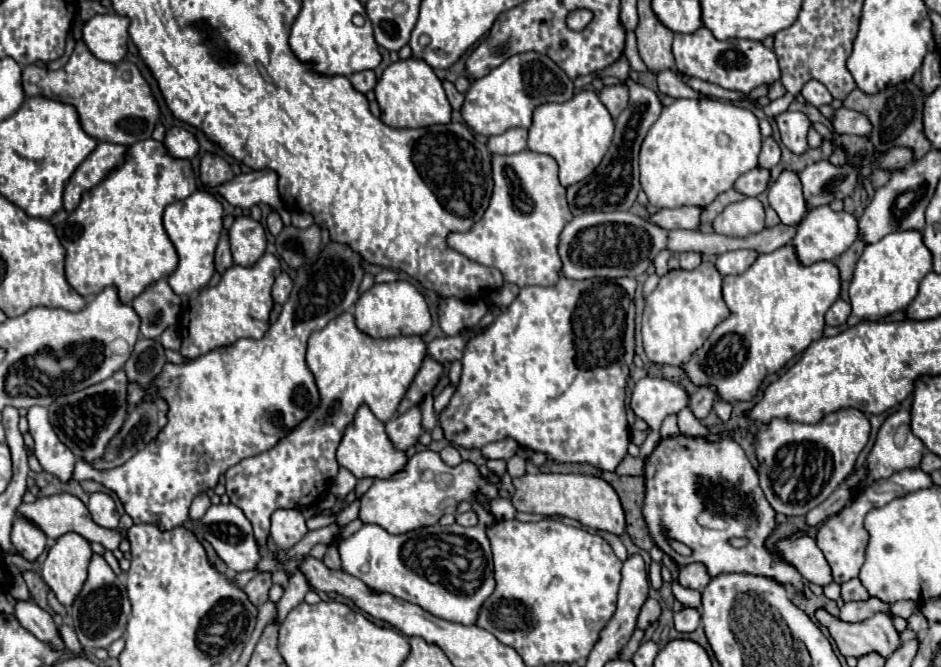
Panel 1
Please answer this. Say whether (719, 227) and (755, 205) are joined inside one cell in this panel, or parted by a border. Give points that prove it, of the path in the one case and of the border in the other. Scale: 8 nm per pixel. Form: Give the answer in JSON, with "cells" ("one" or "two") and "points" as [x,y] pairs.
{"cells":"one","points":[[739,222]]}

